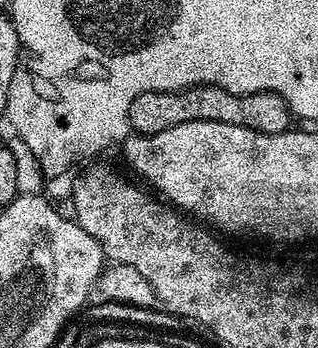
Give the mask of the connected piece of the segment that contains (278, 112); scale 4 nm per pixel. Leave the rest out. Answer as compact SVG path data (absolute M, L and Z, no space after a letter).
M196 85L193 89L178 89L172 93L145 91L145 95L137 95L137 99L133 99L133 107L129 107L129 119L132 130L145 135L169 131L169 127L177 127L177 123L194 121L229 123L258 133L285 133L292 128L293 114L285 99L276 93L230 93L216 85Z

